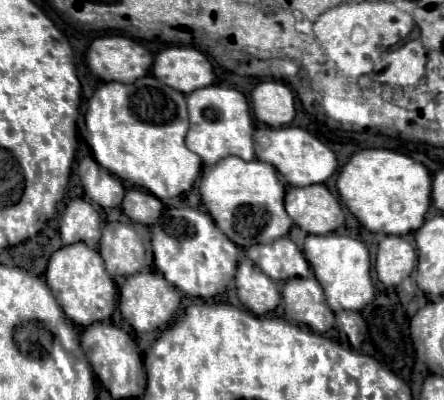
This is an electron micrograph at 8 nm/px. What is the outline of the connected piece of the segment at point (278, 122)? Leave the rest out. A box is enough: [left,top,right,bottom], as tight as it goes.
[252,82,294,126]

